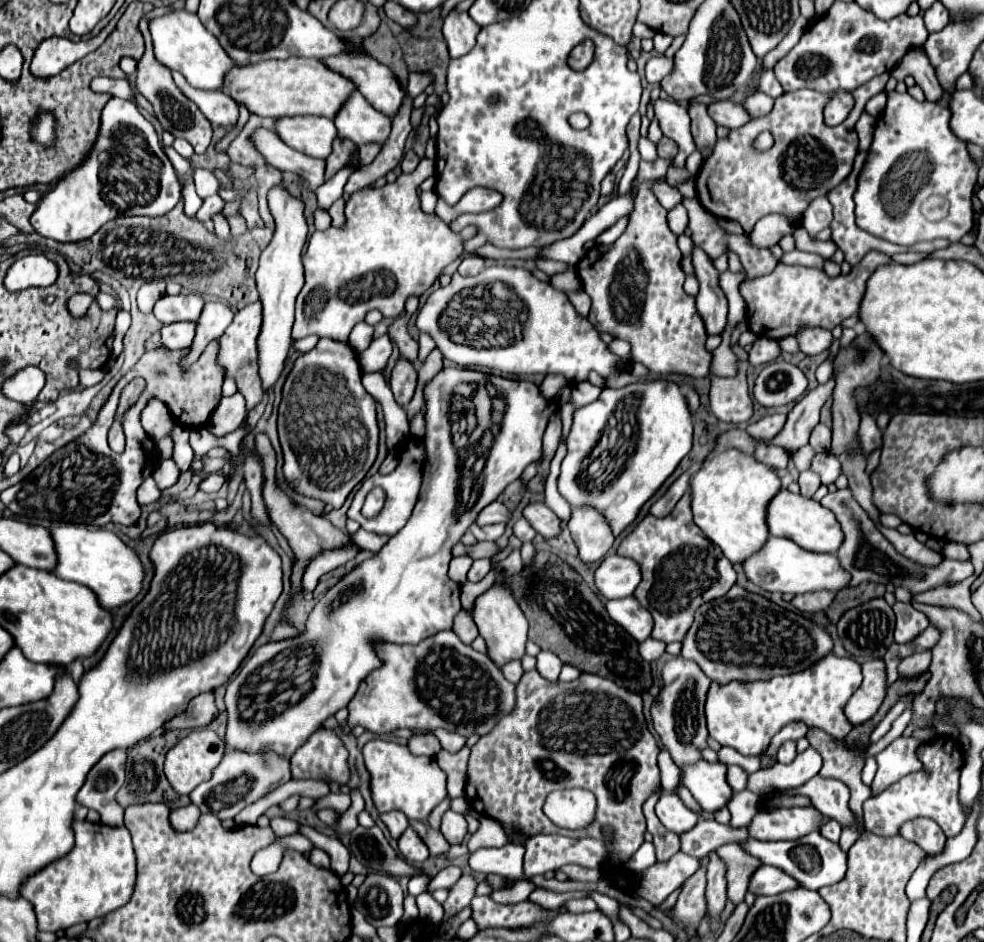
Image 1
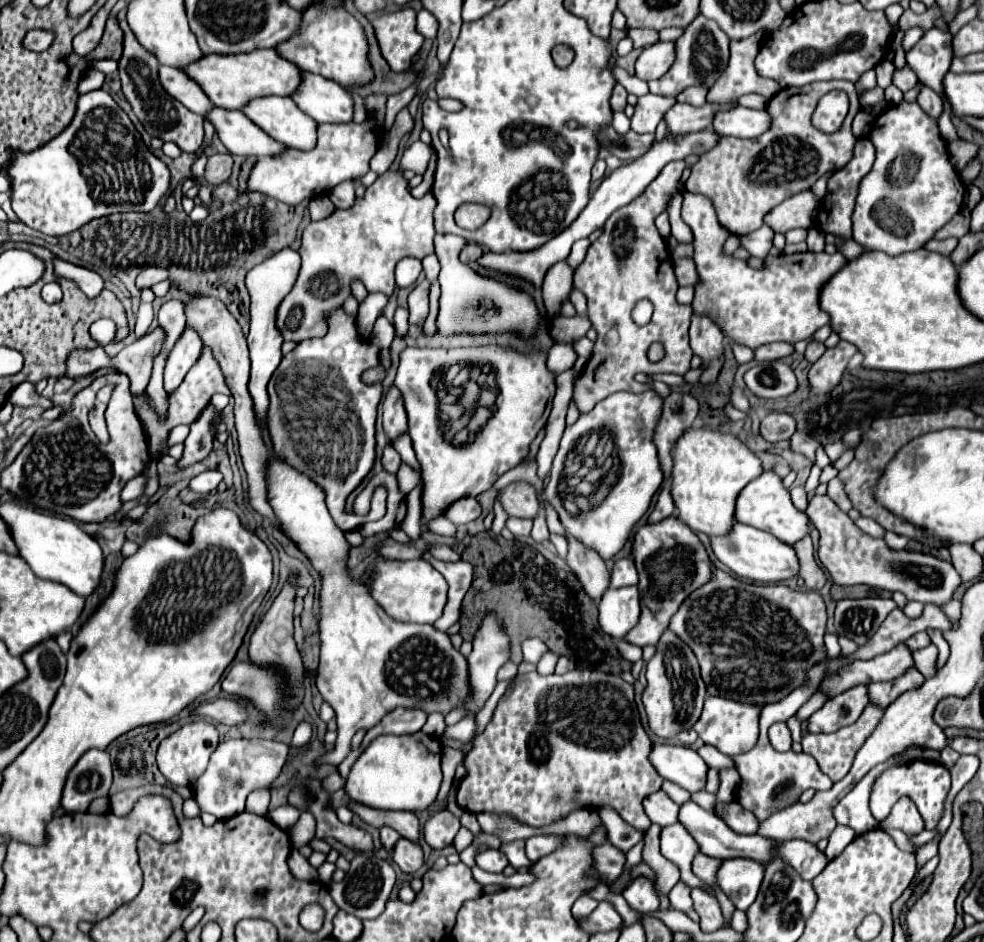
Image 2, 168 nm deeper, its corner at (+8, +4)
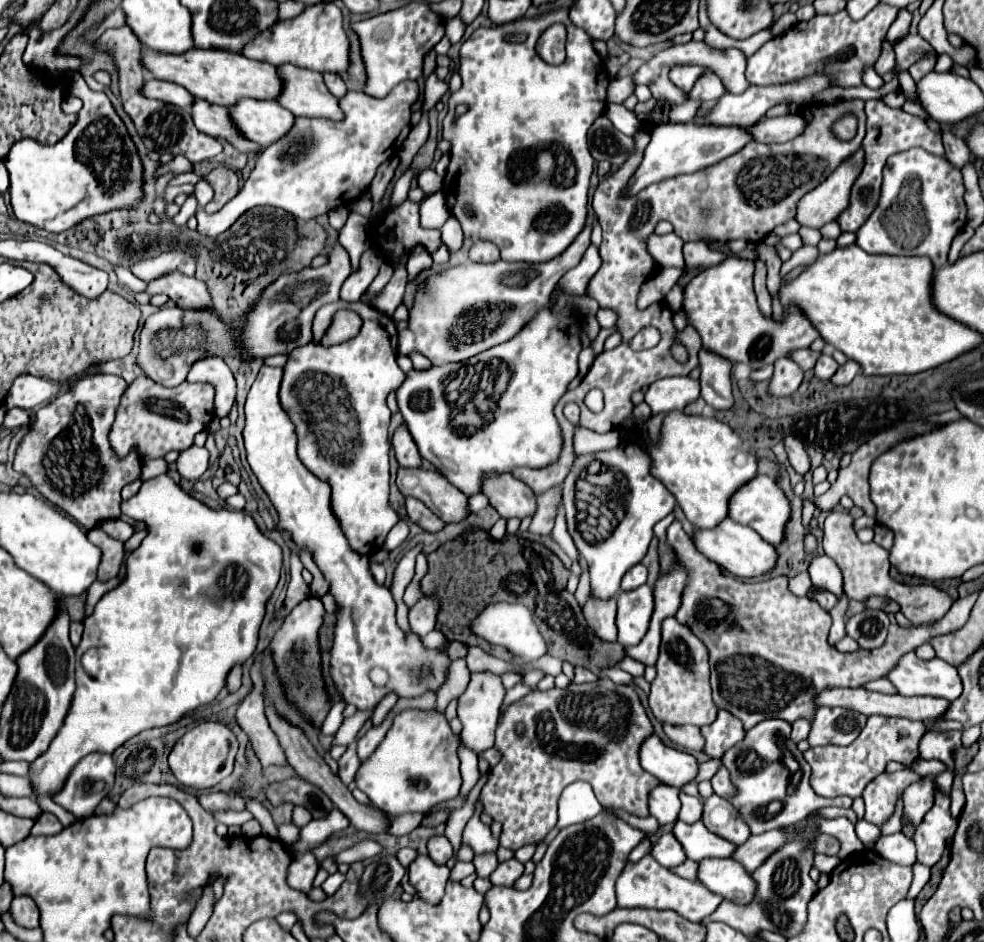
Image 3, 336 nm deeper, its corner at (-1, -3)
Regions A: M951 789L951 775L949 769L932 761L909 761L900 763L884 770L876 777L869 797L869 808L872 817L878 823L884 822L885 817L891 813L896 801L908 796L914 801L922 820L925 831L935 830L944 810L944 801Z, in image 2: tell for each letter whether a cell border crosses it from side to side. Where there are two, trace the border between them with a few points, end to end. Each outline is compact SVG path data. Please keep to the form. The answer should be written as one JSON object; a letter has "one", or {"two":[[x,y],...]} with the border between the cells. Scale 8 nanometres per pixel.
{"A":"one"}

